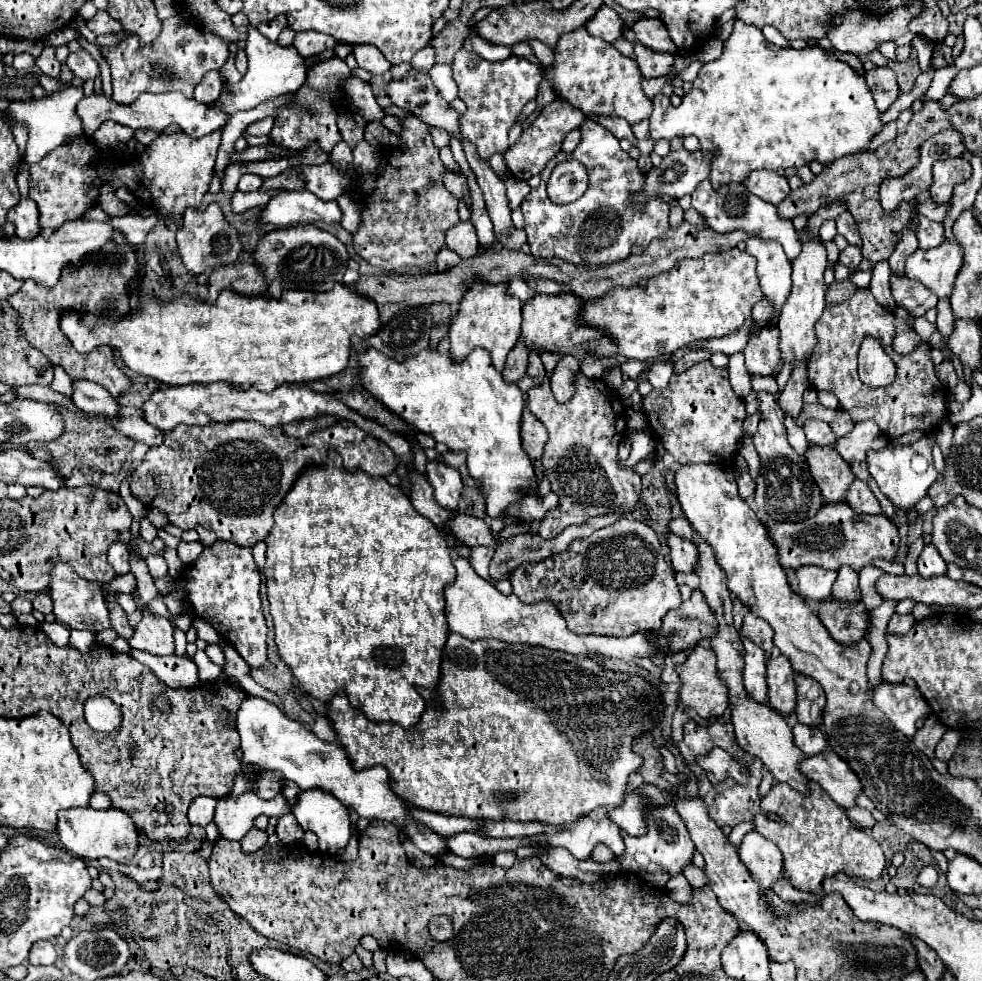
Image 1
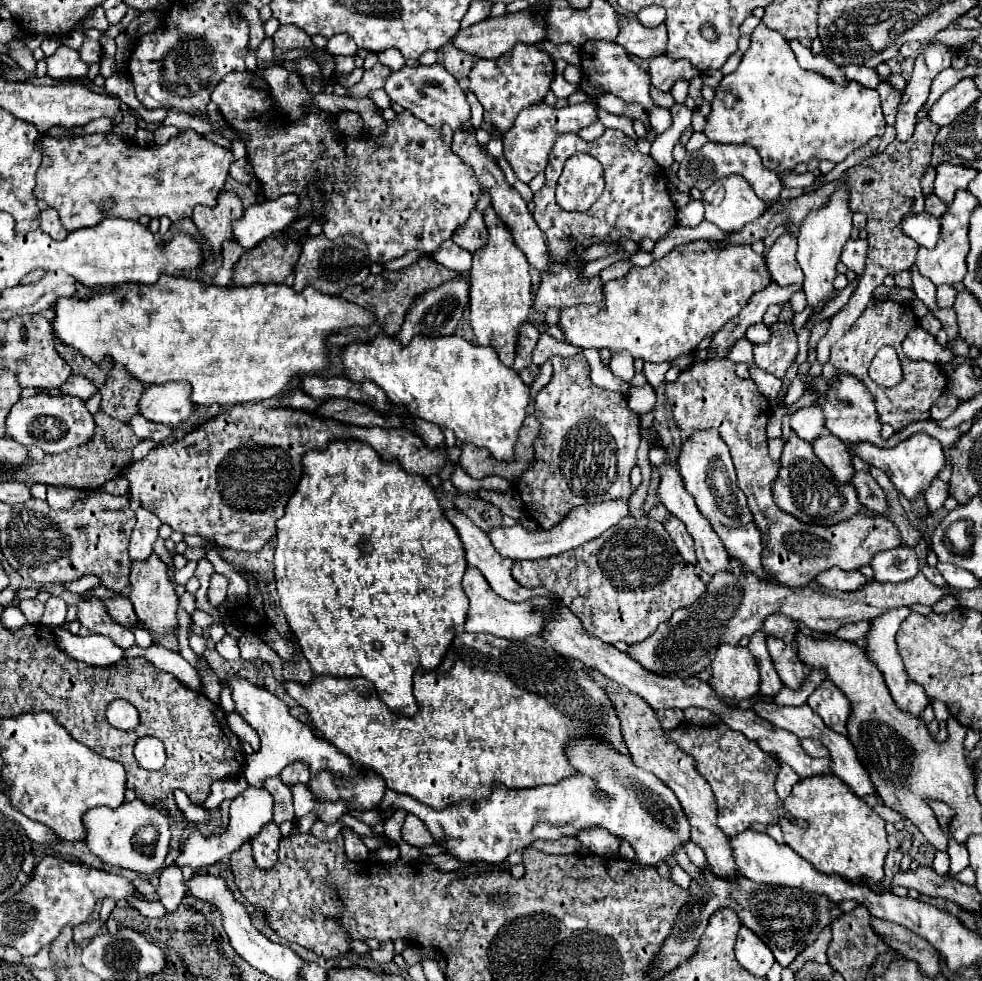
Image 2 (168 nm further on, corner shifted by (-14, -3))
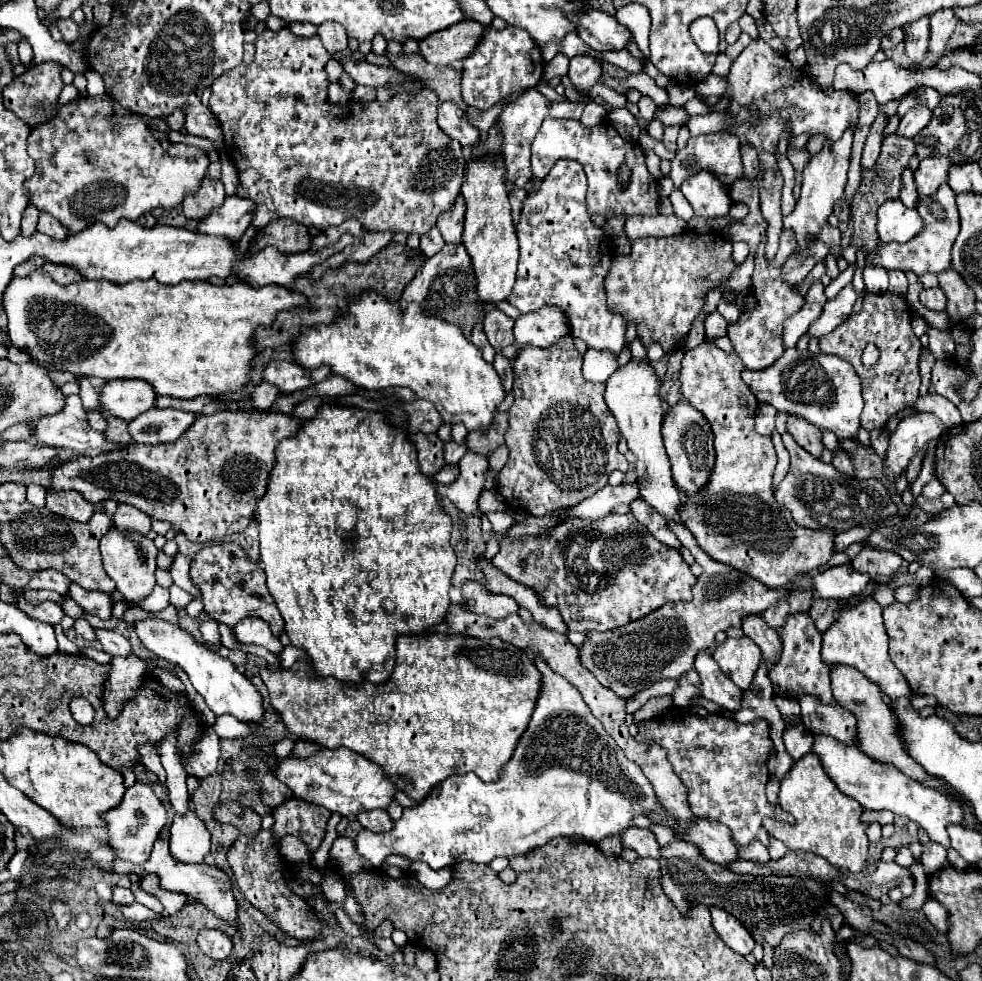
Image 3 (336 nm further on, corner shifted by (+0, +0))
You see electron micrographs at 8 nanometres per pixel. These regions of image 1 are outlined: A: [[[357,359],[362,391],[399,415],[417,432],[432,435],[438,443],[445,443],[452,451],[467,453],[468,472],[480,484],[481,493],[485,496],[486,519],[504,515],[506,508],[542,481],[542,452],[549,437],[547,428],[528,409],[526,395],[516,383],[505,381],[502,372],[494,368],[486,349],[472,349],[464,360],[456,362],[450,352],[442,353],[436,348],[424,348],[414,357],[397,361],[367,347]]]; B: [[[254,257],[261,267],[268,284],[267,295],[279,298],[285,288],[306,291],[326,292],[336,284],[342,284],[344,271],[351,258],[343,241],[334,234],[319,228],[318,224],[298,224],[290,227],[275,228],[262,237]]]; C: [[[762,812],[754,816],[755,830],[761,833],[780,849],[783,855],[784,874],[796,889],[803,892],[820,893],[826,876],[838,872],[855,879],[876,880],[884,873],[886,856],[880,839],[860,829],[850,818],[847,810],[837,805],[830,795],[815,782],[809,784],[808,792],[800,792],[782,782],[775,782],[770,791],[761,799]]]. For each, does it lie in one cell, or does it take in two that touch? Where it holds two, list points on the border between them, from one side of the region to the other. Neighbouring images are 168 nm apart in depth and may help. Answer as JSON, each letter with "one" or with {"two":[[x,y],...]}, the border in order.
{"A":{"two":[[525,405],[520,417],[519,433],[521,448],[529,460],[537,482]]},"B":"one","C":"one"}

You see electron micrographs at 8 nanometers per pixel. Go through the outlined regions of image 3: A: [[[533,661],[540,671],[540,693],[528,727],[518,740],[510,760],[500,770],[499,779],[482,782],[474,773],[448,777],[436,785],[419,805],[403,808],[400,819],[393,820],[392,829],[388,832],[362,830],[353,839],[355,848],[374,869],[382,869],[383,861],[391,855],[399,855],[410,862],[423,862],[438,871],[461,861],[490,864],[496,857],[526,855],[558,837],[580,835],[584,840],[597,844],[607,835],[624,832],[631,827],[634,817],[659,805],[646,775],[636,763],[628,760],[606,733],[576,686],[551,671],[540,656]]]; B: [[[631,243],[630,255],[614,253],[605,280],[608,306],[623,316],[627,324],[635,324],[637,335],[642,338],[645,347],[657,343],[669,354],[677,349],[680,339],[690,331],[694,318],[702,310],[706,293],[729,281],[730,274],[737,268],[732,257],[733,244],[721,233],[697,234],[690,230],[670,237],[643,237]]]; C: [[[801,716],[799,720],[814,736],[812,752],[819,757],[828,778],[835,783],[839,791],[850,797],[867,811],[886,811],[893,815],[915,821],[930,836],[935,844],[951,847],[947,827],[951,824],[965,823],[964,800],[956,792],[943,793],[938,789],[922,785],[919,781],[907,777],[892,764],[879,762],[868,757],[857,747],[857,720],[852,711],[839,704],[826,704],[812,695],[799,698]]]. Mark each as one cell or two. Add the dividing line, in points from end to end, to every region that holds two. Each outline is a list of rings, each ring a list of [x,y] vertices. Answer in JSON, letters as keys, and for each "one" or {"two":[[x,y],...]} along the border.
{"A":"one","B":"one","C":{"two":[[814,736],[816,734],[828,735],[841,742],[856,744]]}}

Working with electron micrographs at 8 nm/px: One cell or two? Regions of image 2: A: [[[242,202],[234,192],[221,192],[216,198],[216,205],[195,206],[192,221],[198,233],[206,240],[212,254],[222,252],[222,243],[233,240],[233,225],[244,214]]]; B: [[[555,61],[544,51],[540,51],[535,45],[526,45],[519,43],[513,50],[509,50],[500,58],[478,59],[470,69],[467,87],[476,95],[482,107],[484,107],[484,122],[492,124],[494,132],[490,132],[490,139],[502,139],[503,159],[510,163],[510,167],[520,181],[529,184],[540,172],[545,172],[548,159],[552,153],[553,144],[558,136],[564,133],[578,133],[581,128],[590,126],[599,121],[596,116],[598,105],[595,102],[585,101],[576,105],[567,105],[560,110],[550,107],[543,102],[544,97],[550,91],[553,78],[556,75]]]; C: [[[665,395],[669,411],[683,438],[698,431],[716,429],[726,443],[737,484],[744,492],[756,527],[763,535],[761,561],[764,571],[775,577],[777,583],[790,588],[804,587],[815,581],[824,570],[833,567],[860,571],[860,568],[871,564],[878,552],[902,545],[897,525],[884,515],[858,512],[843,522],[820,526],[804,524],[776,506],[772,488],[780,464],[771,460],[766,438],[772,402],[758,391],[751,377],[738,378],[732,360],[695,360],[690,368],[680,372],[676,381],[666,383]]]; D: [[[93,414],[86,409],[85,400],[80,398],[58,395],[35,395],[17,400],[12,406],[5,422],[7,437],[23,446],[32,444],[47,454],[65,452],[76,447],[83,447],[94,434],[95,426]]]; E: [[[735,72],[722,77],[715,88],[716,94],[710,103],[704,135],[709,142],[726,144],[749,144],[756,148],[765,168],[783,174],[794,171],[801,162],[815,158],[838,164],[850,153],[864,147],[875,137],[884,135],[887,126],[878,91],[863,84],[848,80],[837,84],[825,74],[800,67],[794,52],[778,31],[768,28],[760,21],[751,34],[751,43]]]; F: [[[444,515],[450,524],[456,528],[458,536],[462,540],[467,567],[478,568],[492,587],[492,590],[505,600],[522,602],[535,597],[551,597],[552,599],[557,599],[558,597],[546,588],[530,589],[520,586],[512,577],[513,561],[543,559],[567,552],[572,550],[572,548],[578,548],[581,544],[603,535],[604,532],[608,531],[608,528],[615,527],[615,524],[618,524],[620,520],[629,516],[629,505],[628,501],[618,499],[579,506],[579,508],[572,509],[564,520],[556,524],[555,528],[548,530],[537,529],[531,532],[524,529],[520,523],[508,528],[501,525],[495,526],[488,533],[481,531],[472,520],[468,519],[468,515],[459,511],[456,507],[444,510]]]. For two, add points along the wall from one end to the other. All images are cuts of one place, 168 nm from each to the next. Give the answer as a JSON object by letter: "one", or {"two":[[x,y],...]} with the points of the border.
{"A":"one","B":{"two":[[542,102],[540,101],[526,107],[515,118],[502,138]]},"C":"one","D":"one","E":"one","F":{"two":[[487,533],[486,535],[491,545],[501,555],[508,557],[512,561]]}}

